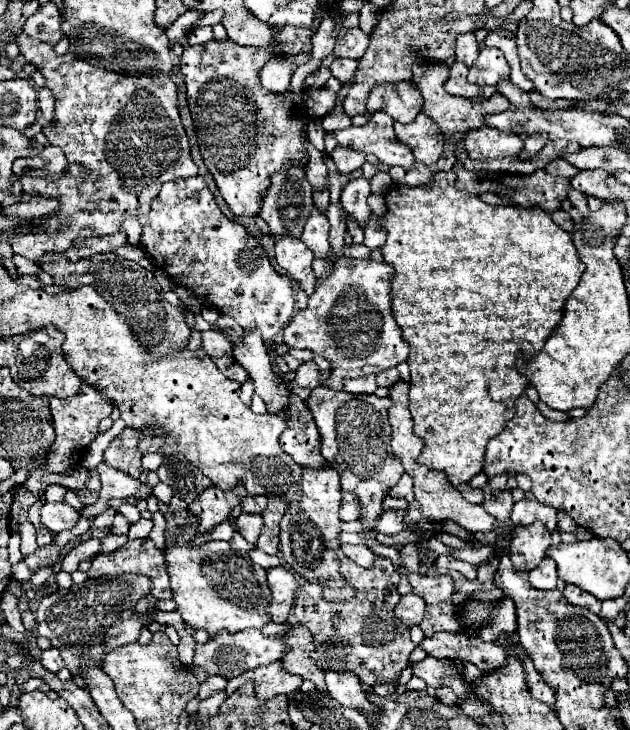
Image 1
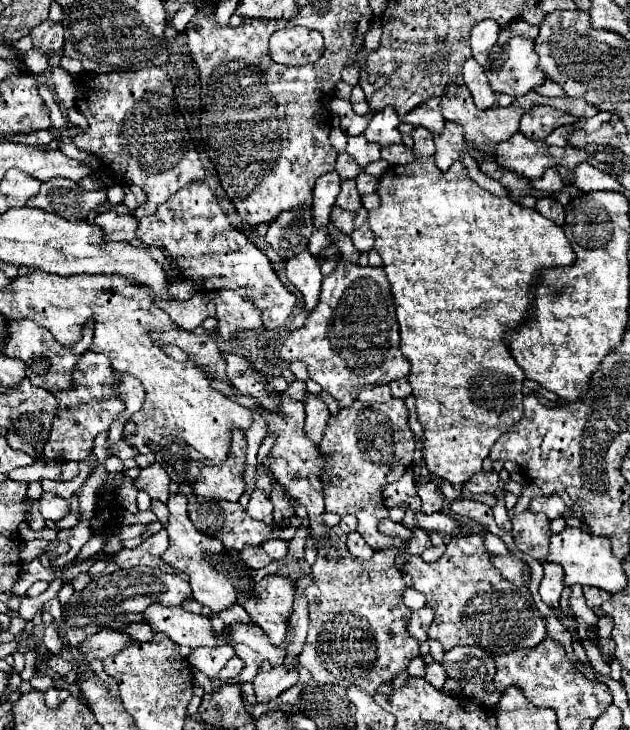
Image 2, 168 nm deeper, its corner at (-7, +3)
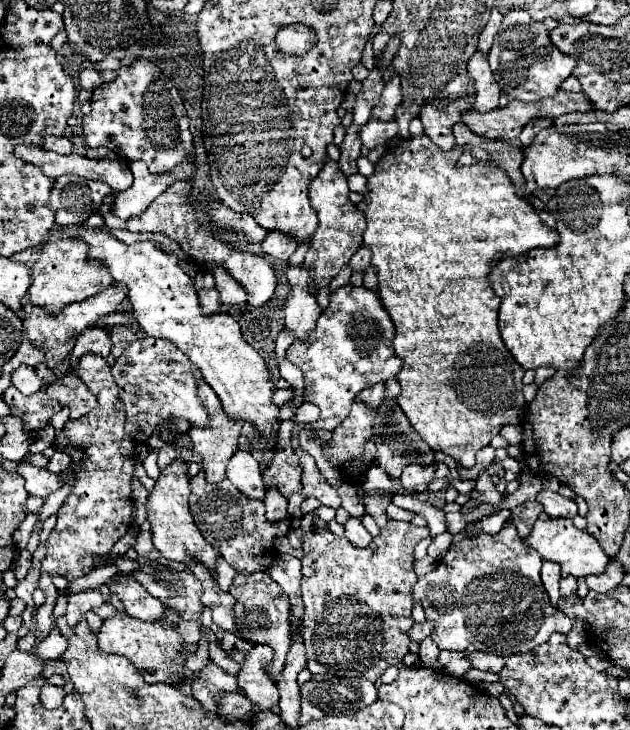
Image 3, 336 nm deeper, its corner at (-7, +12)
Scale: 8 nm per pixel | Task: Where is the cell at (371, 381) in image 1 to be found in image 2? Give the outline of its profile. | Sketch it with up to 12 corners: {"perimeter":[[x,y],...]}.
{"perimeter":[[375,385],[363,389],[359,401],[383,403],[391,399],[389,385]]}

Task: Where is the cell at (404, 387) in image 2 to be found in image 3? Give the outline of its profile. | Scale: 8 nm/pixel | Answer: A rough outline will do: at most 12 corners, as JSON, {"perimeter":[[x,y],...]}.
{"perimeter":[[387,384],[373,420],[377,466],[399,478],[403,466],[431,454]]}

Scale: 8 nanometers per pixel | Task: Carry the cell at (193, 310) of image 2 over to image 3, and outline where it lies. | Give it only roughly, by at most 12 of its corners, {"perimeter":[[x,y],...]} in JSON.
{"perimeter":[[199,290],[203,312],[215,312],[221,306],[219,292]]}

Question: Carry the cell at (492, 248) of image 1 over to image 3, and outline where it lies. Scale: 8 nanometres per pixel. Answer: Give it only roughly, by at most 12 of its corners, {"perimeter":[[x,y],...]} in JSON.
{"perimeter":[[389,146],[357,204],[401,410],[471,468],[521,424],[493,256],[559,234],[483,148]]}

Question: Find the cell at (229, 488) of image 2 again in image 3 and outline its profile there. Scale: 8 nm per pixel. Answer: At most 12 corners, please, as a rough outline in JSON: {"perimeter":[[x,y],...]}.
{"perimeter":[[205,380],[197,382],[205,428],[191,426],[207,482],[225,478],[241,422],[223,412]]}

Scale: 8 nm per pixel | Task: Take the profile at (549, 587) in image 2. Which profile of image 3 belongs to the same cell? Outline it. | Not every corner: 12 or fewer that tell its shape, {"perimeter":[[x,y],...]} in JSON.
{"perimeter":[[543,562],[543,586],[555,606],[559,600],[561,568]]}

